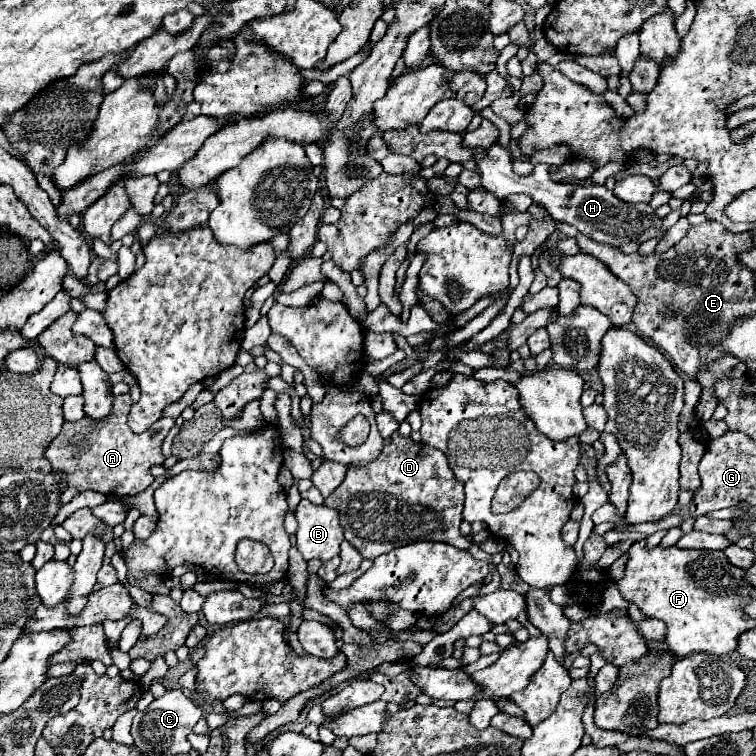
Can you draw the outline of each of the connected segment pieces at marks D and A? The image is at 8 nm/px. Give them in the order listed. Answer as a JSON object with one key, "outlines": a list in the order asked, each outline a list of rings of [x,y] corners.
{"outlines":[[[[398,431],[392,433],[390,443],[384,445],[382,453],[370,465],[350,465],[344,481],[326,497],[324,505],[340,511],[340,525],[344,537],[362,553],[364,559],[376,559],[396,547],[416,541],[442,541],[458,549],[470,549],[474,543],[460,533],[462,507],[464,507],[464,485],[456,479],[442,451],[432,449],[424,443],[402,437]]],[[[126,393],[114,399],[110,415],[100,421],[90,417],[82,417],[74,423],[64,421],[62,431],[48,445],[44,457],[52,463],[54,475],[66,473],[66,487],[76,487],[78,491],[92,489],[104,493],[106,497],[126,497],[144,491],[154,481],[154,477],[150,475],[150,467],[164,463],[160,447],[168,431],[174,427],[174,419],[162,417],[148,431],[136,435],[126,425],[130,407],[132,399]]]]}

